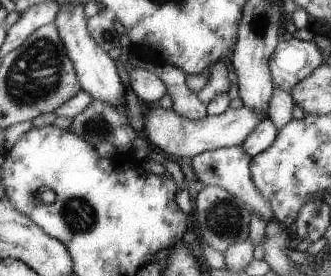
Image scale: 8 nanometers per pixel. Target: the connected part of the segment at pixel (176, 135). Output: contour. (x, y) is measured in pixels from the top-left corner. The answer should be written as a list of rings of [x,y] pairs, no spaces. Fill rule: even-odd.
[[[158,105],[150,108],[144,106],[144,137],[155,148],[160,148],[165,156],[189,157],[199,156],[217,148],[241,145],[251,135],[256,125],[268,117],[268,111],[257,113],[256,110],[242,106],[227,108],[223,113],[205,116],[198,120],[181,117],[173,108],[163,108]]]

